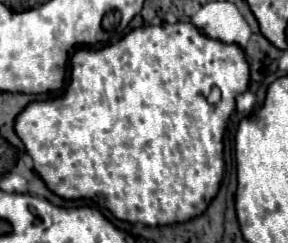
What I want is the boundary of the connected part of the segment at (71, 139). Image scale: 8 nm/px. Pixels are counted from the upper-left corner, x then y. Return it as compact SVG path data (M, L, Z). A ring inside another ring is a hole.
M176 23L176 25L146 25L130 31L124 39L120 39L114 45L108 45L98 51L86 51L80 49L72 57L72 73L70 73L70 85L62 97L50 99L50 101L34 101L30 103L18 117L16 117L16 133L24 141L28 155L34 159L36 173L46 181L46 185L60 195L62 199L90 199L96 205L108 209L114 217L120 221L130 223L146 223L146 225L172 225L172 223L184 223L188 219L194 219L206 211L210 201L216 197L220 189L220 181L224 175L224 131L228 125L228 119L232 111L236 109L236 97L248 89L250 81L250 65L246 61L244 51L232 43L224 45L222 41L208 39L204 33L200 33L192 23ZM212 87L220 87L222 101L216 105L208 103L208 95Z

